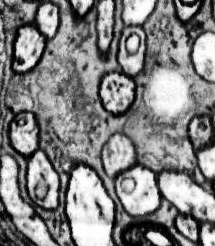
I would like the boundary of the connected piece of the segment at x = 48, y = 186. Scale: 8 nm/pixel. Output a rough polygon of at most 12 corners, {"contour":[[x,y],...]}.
{"contour":[[44,151],[28,157],[28,195],[56,209],[58,173]]}

